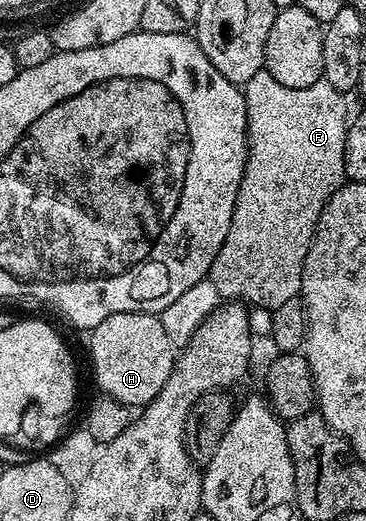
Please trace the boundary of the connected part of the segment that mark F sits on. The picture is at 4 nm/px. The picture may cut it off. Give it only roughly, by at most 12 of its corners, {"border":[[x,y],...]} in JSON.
{"border":[[323,80],[244,84],[246,167],[208,277],[273,312],[301,295],[347,181]]}

